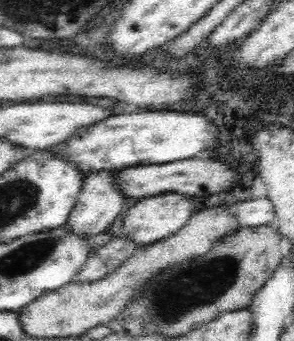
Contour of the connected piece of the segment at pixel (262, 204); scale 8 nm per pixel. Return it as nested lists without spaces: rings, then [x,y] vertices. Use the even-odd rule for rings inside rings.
[[[268,196],[243,200],[241,202],[233,203],[233,206],[236,207],[234,214],[236,214],[238,220],[242,222],[243,228],[269,226],[274,223],[275,207]]]

